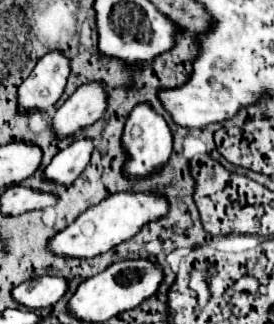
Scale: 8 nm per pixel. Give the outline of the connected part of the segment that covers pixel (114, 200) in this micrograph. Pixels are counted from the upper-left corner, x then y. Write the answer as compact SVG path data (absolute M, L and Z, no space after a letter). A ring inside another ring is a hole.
M115 192L101 200L97 206L85 210L69 228L61 230L49 240L49 250L57 256L69 258L93 258L117 244L133 238L145 224L165 218L169 212L169 202L165 194L159 192Z

